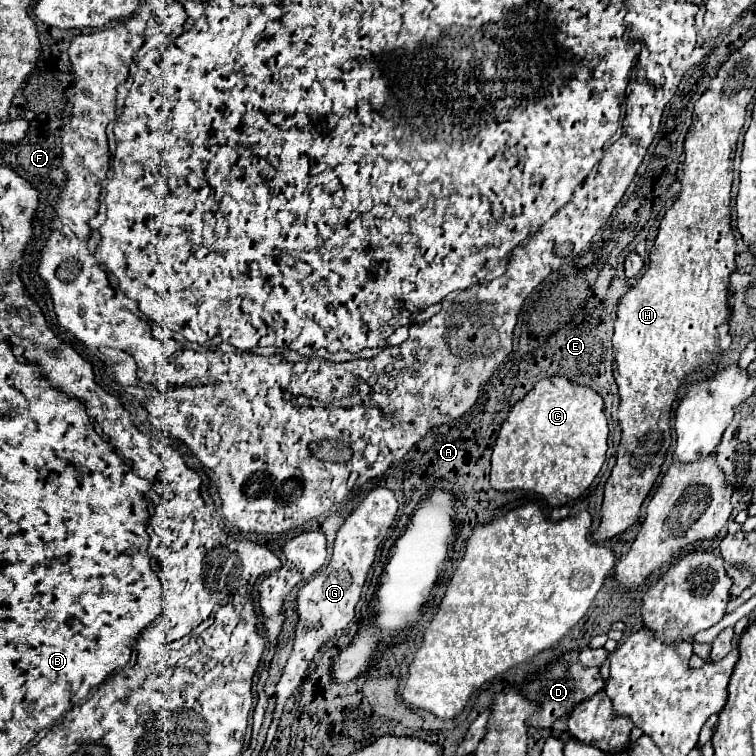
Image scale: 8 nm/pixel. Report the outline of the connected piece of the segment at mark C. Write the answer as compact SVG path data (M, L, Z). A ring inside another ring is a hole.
M566 377L542 379L510 409L508 417L502 421L500 433L492 447L490 483L496 491L532 491L542 495L550 507L564 505L586 491L598 475L606 457L606 439L608 423L604 417L602 397L588 397L586 385L572 383Z

